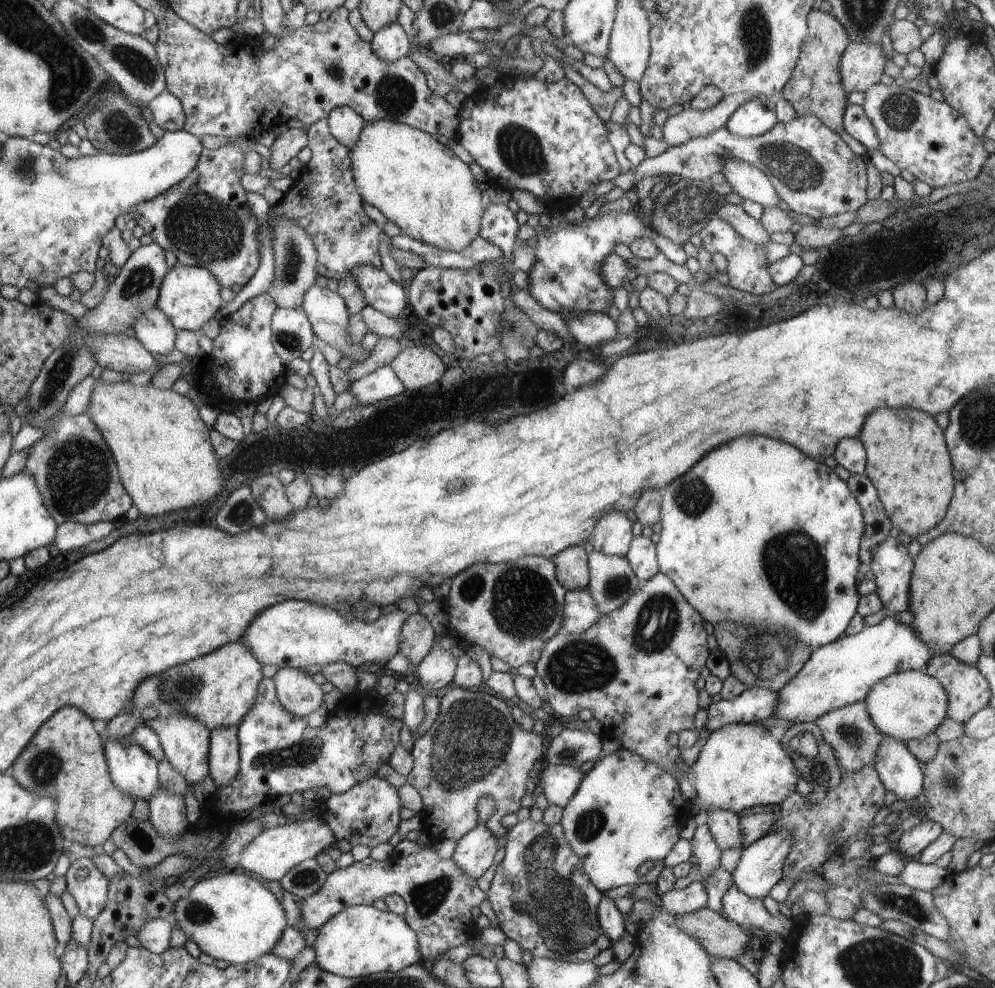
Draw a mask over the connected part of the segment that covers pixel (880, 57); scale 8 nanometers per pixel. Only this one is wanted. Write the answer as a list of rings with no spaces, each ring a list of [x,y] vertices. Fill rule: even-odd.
[[[851,40],[846,50],[842,53],[839,70],[841,81],[847,94],[855,90],[865,92],[873,84],[880,83],[880,78],[885,74],[886,62],[888,62],[888,57],[886,57],[886,52],[881,42],[865,43],[860,40]]]

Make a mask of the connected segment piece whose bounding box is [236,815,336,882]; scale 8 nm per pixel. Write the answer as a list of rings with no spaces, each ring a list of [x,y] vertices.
[[[318,815],[305,822],[287,823],[262,831],[236,858],[238,866],[254,877],[262,877],[270,882],[279,880],[294,865],[314,858],[330,844],[336,842],[332,830]]]

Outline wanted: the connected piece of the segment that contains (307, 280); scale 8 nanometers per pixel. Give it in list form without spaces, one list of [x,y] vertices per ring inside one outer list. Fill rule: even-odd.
[[[282,215],[275,222],[273,230],[275,278],[272,287],[270,287],[266,293],[277,302],[278,307],[294,308],[303,304],[305,292],[316,282],[316,276],[318,276],[317,248],[315,247],[310,233],[301,229],[301,226],[289,216]]]

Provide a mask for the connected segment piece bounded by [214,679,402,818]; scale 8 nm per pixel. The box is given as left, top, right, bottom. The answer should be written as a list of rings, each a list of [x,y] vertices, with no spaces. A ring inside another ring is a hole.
[[[262,679],[261,684],[259,686],[257,702],[253,704],[252,710],[248,715],[245,716],[244,719],[241,720],[241,723],[237,727],[237,737],[239,740],[239,765],[240,772],[238,776],[231,781],[228,785],[221,787],[216,790],[214,795],[218,796],[218,800],[224,804],[224,806],[228,806],[230,808],[230,802],[232,802],[232,818],[234,818],[234,814],[238,812],[238,810],[246,810],[246,808],[252,808],[252,806],[260,806],[264,804],[264,802],[272,802],[272,798],[278,798],[279,796],[284,796],[284,794],[294,794],[294,792],[306,792],[306,790],[318,788],[328,788],[331,793],[340,794],[349,791],[355,784],[362,783],[366,779],[369,779],[372,774],[372,777],[377,776],[378,766],[380,764],[384,764],[388,758],[390,758],[390,752],[392,752],[392,744],[390,744],[390,738],[388,740],[384,740],[384,732],[382,732],[382,724],[399,724],[400,729],[402,727],[402,722],[399,720],[396,722],[394,717],[386,717],[382,713],[382,705],[383,702],[380,702],[381,698],[374,695],[372,691],[358,691],[352,692],[350,696],[345,697],[345,699],[341,700],[341,702],[336,706],[334,711],[332,711],[328,718],[324,721],[323,725],[320,727],[310,727],[308,720],[306,717],[299,717],[286,710],[286,707],[278,700],[277,697],[277,689],[276,684],[273,679]],[[372,762],[374,762],[374,766],[376,766],[376,770],[372,770],[370,772],[370,766],[372,766]]]

